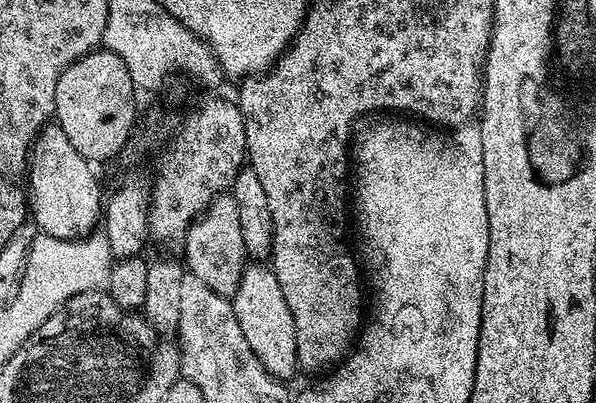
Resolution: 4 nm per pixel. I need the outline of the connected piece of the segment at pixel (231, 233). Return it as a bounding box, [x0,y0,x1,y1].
[184,193,248,300]

